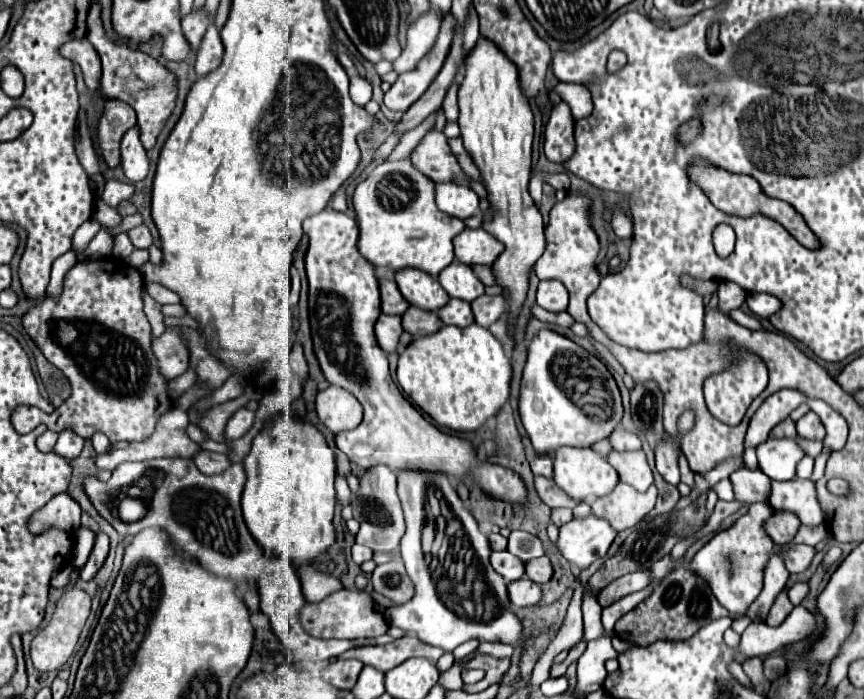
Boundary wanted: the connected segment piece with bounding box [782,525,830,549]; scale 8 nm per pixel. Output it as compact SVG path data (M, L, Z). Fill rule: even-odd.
M800 525L800 529L798 529L794 541L783 545L782 548L784 549L797 544L806 544L814 547L821 541L824 541L826 537L830 537L830 531L828 531L826 525L818 525L818 527L806 527L806 525Z

